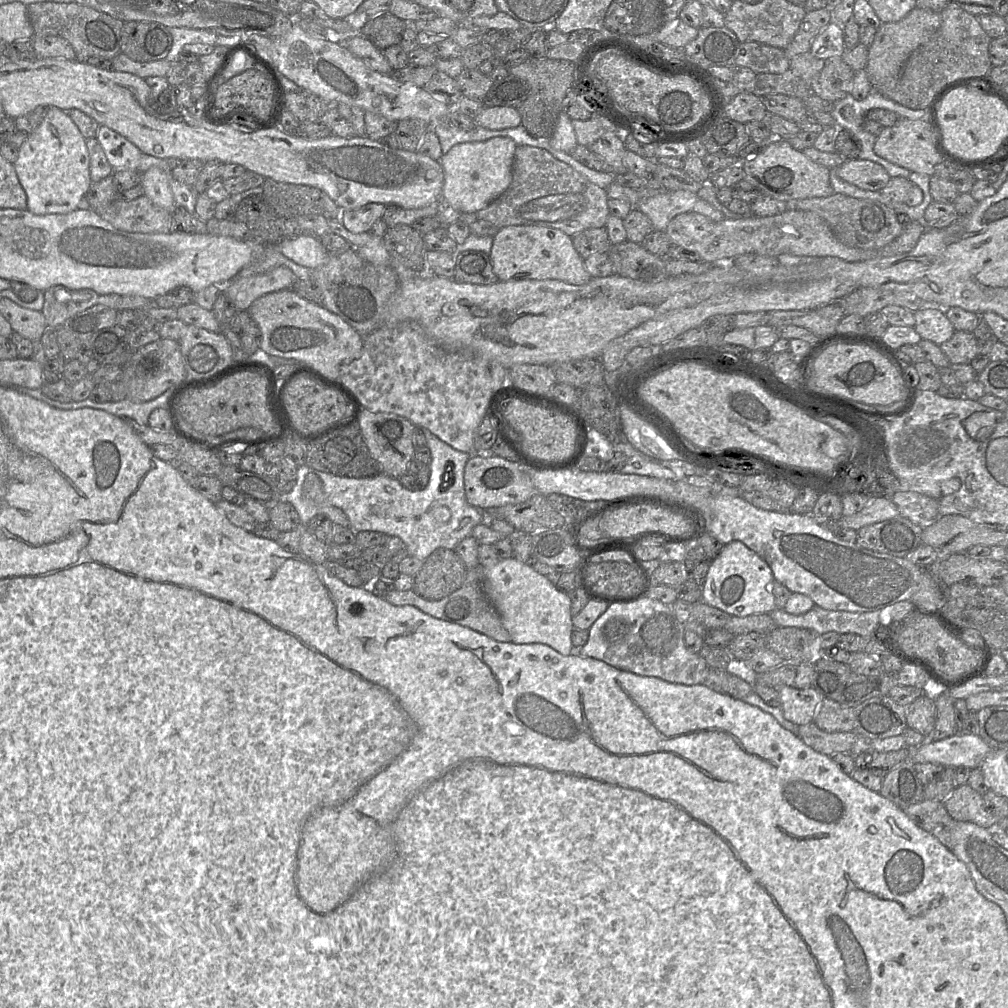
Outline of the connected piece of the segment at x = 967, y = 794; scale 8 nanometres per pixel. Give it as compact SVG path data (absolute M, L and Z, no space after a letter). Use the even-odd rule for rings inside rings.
M965 784L955 788L943 804L955 821L970 822L989 829L996 823L996 817L987 809L982 796Z

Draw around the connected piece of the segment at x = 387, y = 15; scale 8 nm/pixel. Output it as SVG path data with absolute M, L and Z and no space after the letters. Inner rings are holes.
M387 11L367 19L361 35L383 51L400 44L408 25L410 24Z

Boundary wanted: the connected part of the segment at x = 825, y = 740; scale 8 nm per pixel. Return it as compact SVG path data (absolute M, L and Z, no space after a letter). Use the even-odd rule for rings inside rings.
M813 722L798 726L798 737L814 751L826 756L850 753L857 739L855 732L828 733Z

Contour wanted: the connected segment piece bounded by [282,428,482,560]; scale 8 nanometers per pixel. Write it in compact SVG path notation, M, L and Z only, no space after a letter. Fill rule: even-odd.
M421 429L431 453L430 463L428 464L430 478L424 489L417 491L406 489L397 478L383 473L371 477L353 478L318 471L304 464L298 467L296 483L290 492L282 494L282 501L290 503L296 509L301 525L307 525L314 516L319 514L319 508L315 508L313 505L335 506L347 515L350 522L349 527L354 532L377 531L388 536L397 536L405 543L408 556L420 560L425 560L437 548L455 549L464 538L471 536L473 528L482 522L481 510L470 505L465 496L464 469L470 454L455 450L428 429ZM447 467L450 472L452 471L452 484L447 489L441 489L441 482ZM306 488L315 504L308 499L304 500L303 491Z

